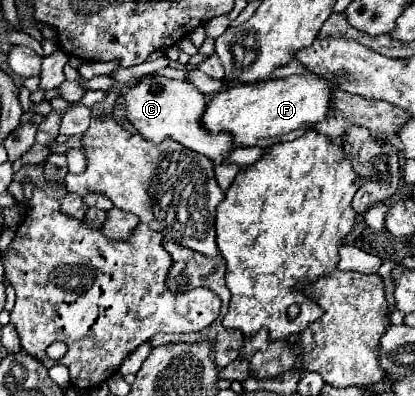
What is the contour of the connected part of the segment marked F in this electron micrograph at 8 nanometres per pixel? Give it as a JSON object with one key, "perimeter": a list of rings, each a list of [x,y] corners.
{"perimeter":[[[311,73],[291,75],[285,79],[257,81],[249,85],[235,85],[223,89],[209,99],[203,117],[199,117],[201,127],[209,133],[229,133],[233,137],[233,147],[269,147],[283,141],[293,141],[301,137],[307,127],[313,127],[329,111],[331,91],[337,89],[335,83],[313,77]]]}

